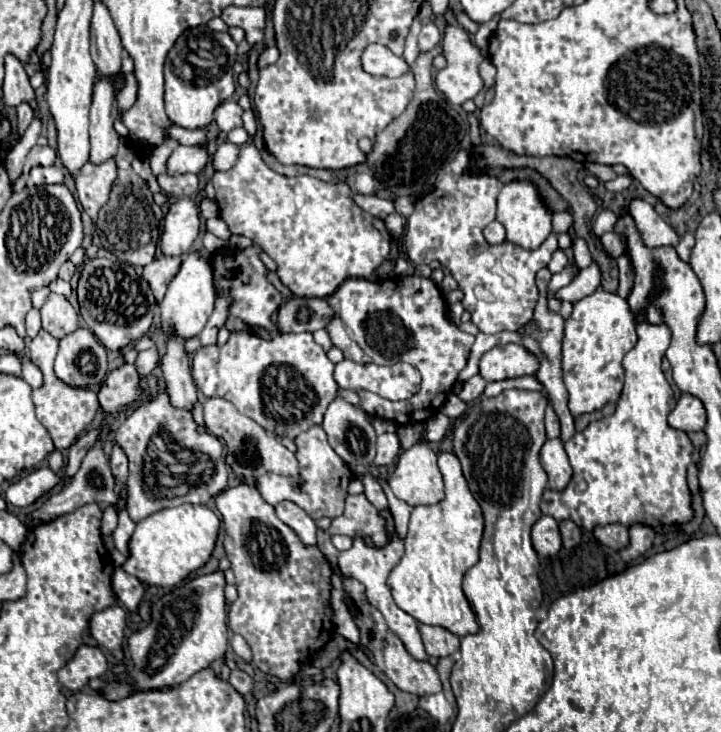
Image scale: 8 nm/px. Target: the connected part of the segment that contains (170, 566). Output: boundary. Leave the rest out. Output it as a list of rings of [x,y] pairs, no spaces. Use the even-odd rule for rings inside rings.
[[[181,504],[177,508],[163,508],[137,524],[129,542],[131,556],[123,570],[153,586],[177,586],[211,558],[217,534],[219,518],[207,506]]]

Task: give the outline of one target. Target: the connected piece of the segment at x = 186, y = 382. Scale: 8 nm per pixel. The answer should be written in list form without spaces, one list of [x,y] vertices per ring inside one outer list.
[[[169,338],[165,342],[165,356],[161,362],[161,370],[167,382],[171,404],[185,410],[193,410],[193,402],[197,400],[197,388],[191,378],[185,344],[179,342],[179,338]]]

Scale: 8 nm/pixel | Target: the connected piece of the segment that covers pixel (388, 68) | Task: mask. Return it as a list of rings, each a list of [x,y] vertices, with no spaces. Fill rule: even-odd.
[[[381,44],[367,46],[361,56],[361,64],[363,64],[363,70],[369,72],[371,76],[395,78],[409,72],[409,66],[405,64],[405,60],[401,56],[391,54],[391,50],[387,50]]]

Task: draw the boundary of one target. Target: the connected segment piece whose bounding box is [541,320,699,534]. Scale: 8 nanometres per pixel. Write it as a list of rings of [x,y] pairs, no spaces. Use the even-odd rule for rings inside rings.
[[[639,320],[635,328],[639,340],[635,348],[629,350],[623,358],[625,388],[617,400],[615,412],[611,416],[603,416],[597,422],[591,422],[583,432],[577,432],[569,442],[565,442],[573,478],[565,490],[545,490],[541,500],[543,514],[553,516],[557,522],[573,520],[577,526],[589,532],[593,532],[595,526],[605,524],[623,524],[627,528],[633,524],[649,524],[657,534],[669,534],[673,530],[681,530],[681,526],[693,518],[691,492],[687,486],[687,466],[699,460],[699,452],[685,432],[667,424],[667,414],[675,408],[675,396],[663,376],[661,360],[669,348],[671,330],[667,324],[649,324],[647,320]]]

